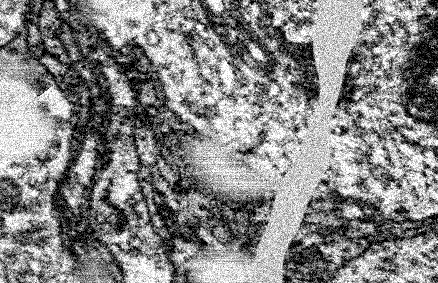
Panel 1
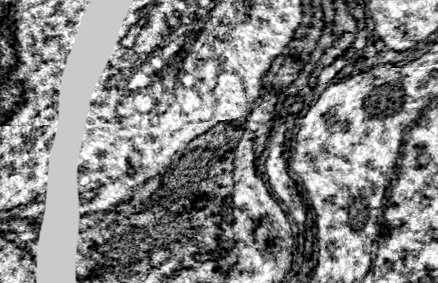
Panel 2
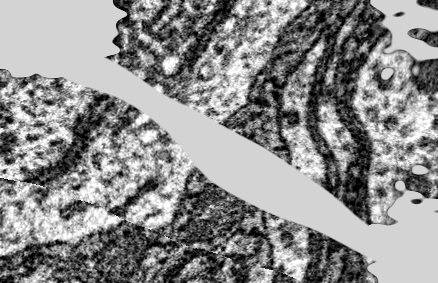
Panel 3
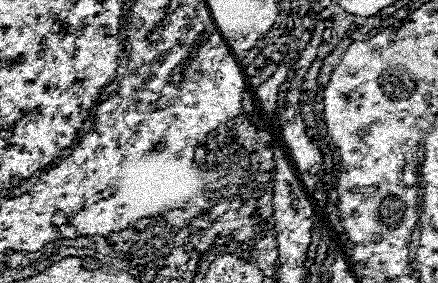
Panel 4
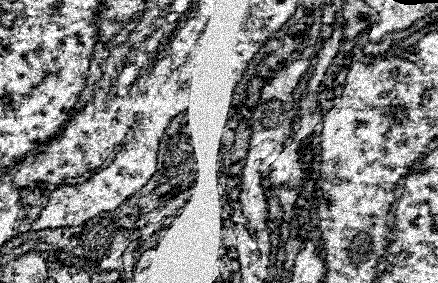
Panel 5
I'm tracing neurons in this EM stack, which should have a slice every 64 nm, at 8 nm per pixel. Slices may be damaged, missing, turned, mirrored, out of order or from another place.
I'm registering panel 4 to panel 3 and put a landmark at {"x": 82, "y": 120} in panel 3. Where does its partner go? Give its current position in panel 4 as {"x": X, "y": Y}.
{"x": 81, "y": 97}

